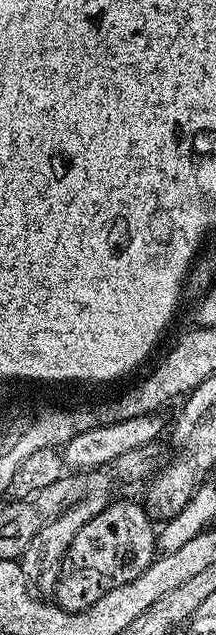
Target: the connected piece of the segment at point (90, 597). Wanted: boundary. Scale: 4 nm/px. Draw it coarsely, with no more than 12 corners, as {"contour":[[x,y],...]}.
{"contour":[[114,502],[76,533],[57,605],[86,610],[156,557],[156,526]]}

